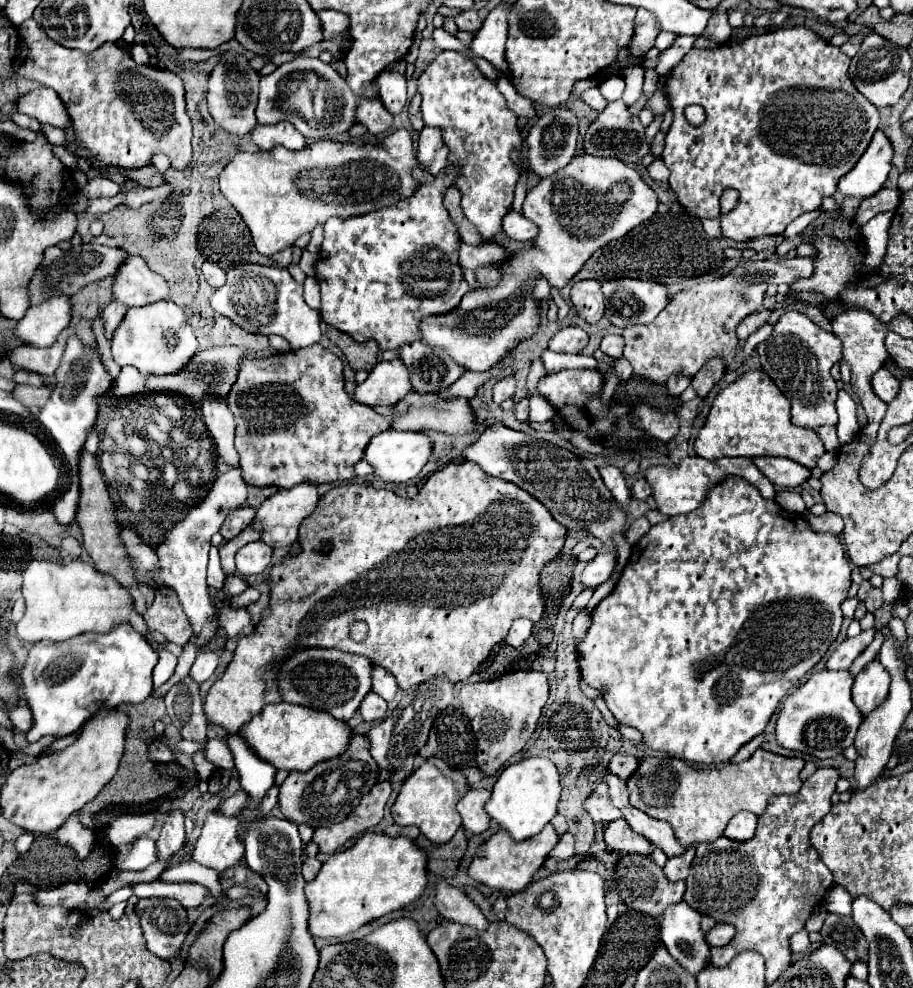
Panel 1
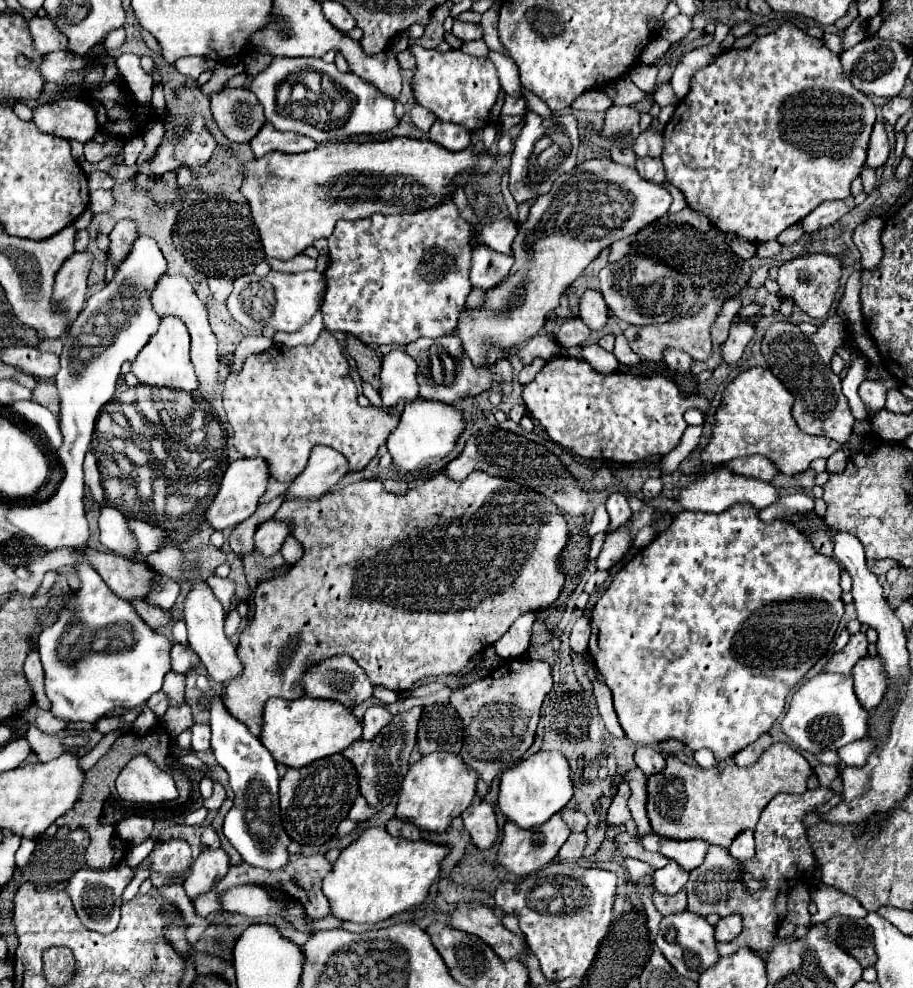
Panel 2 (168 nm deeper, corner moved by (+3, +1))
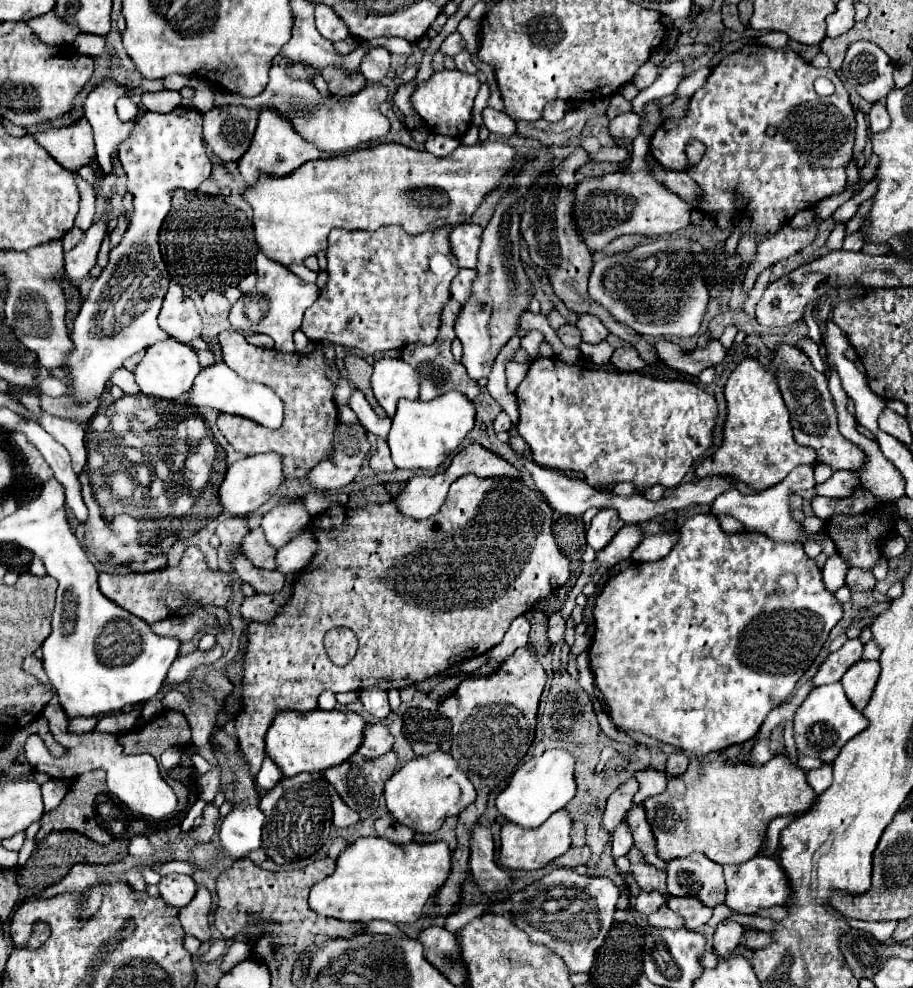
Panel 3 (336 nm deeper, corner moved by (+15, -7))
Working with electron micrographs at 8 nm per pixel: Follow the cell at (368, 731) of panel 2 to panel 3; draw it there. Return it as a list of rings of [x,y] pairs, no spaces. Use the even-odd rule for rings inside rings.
[[[367,724],[365,740],[359,748],[359,754],[365,758],[379,758],[393,748],[393,734],[385,724]]]

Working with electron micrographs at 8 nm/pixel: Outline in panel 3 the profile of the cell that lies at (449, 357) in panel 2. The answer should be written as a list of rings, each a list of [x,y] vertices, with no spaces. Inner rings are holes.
[[[449,300],[441,312],[443,320],[441,320],[441,326],[439,326],[439,336],[435,338],[435,342],[431,346],[423,346],[423,344],[407,344],[403,348],[403,360],[407,364],[411,364],[417,372],[419,372],[419,378],[421,378],[421,394],[419,394],[419,400],[433,400],[449,390],[459,390],[463,392],[465,396],[469,396],[469,400],[475,400],[479,396],[479,386],[475,380],[469,380],[465,368],[453,360],[453,354],[451,354],[451,342],[455,338],[455,332],[453,332],[453,316],[457,316],[457,300]]]

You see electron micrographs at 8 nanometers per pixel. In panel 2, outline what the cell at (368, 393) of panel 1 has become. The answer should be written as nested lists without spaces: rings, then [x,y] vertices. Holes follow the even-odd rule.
[[[391,350],[387,356],[383,356],[383,366],[379,374],[381,402],[385,406],[393,406],[399,398],[411,400],[419,396],[415,376],[417,376],[417,364],[407,352]]]

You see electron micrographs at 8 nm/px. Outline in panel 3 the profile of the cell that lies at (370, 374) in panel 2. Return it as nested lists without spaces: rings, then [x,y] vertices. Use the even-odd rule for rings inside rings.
[[[349,352],[349,354],[345,356],[345,368],[347,368],[347,372],[349,372],[351,382],[365,394],[365,398],[369,400],[369,404],[371,404],[371,408],[377,412],[377,416],[379,416],[379,418],[387,418],[385,410],[379,406],[379,402],[375,400],[373,390],[371,390],[371,382],[369,382],[369,378],[371,378],[371,364],[369,364],[367,360],[363,360],[363,358],[359,358],[359,356],[355,356],[355,354]]]

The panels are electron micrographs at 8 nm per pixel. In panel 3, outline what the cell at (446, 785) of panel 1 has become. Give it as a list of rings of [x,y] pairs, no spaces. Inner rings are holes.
[[[431,752],[427,756],[417,756],[405,762],[387,782],[385,782],[385,802],[389,812],[401,822],[411,826],[421,834],[431,834],[441,828],[441,820],[447,816],[457,816],[469,804],[475,802],[475,788],[467,774],[457,766],[451,754]]]

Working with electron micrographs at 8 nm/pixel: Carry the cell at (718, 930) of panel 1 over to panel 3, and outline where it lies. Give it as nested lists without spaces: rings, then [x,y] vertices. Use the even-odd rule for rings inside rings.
[[[725,920],[717,926],[715,930],[715,936],[713,936],[713,948],[715,948],[715,954],[719,954],[721,958],[727,958],[731,956],[731,952],[741,944],[741,938],[743,938],[743,926],[733,922],[733,920]]]

